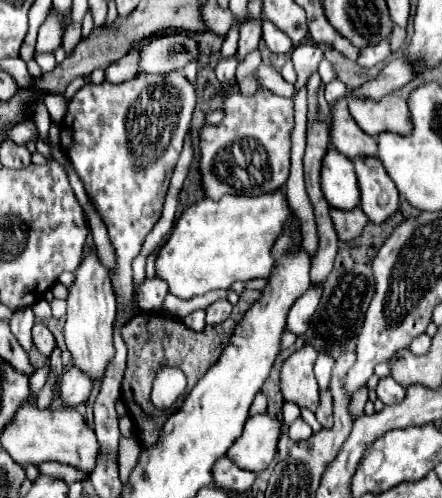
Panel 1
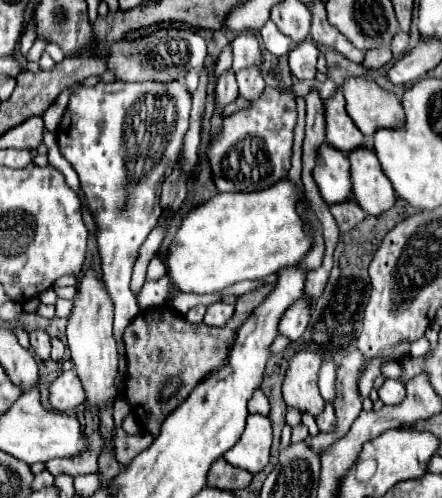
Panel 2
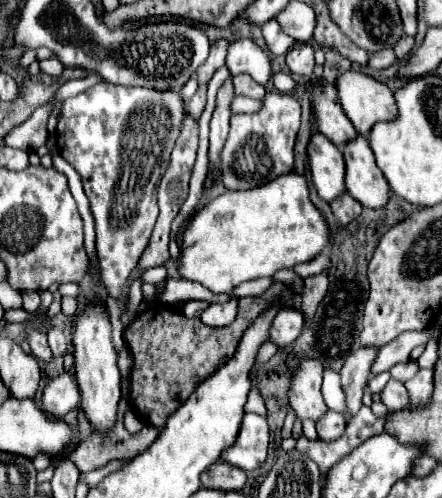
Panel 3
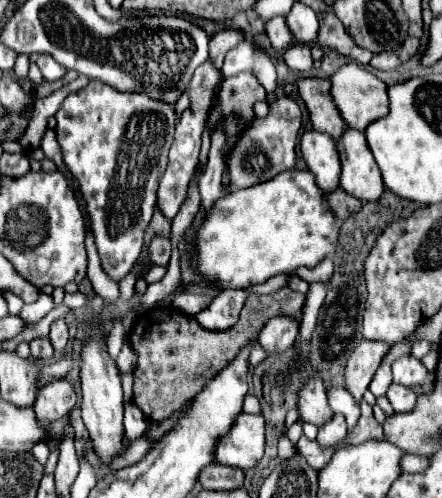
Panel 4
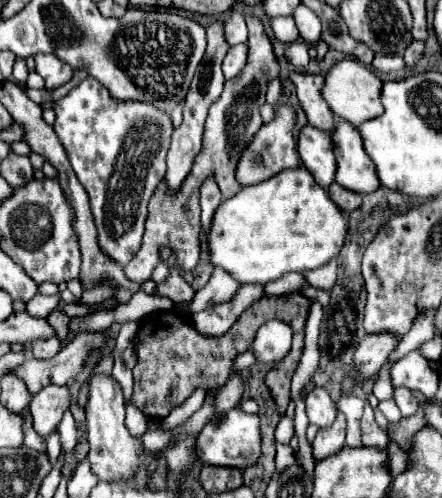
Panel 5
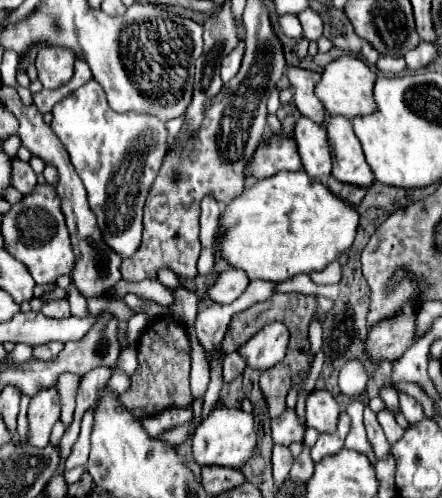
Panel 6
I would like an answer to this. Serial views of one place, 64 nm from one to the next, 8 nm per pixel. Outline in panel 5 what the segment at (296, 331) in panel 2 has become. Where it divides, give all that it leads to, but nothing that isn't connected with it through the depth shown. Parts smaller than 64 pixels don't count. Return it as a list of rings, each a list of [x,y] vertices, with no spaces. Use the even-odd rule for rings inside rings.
[[[270,320],[264,326],[260,326],[252,350],[258,362],[268,364],[280,362],[290,352],[290,346],[292,346],[292,328],[282,320]]]

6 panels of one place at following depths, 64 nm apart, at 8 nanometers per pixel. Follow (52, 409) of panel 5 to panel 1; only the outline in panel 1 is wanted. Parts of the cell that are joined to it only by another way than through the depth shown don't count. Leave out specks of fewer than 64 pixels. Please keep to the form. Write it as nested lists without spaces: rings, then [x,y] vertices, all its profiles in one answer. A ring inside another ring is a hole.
[[[76,366],[68,368],[60,378],[60,396],[70,406],[86,402],[90,398],[92,390],[94,390],[92,378]]]

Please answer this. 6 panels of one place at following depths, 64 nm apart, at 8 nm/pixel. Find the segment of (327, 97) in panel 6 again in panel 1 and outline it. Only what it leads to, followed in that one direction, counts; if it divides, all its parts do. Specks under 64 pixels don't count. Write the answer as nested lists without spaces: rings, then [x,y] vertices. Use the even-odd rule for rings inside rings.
[[[388,94],[380,102],[348,98],[348,108],[356,124],[360,124],[360,128],[372,138],[382,132],[392,132],[400,136],[412,132],[412,116],[408,112],[408,104],[396,94]]]

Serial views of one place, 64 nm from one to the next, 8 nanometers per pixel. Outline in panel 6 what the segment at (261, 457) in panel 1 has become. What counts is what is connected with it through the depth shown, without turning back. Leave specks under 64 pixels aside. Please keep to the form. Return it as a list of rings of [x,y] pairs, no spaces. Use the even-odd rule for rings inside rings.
[[[216,408],[196,430],[192,438],[192,452],[194,460],[204,464],[218,464],[240,468],[244,466],[256,450],[256,430],[254,430],[254,416],[240,410],[240,408]]]

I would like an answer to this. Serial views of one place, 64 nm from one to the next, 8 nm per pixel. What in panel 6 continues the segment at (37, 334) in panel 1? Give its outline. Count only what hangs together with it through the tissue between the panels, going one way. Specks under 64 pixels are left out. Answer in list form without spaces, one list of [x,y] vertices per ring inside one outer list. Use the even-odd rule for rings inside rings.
[[[50,342],[50,344],[44,344],[44,346],[34,346],[34,358],[36,360],[52,360],[58,356],[60,352],[60,344],[56,342]]]

